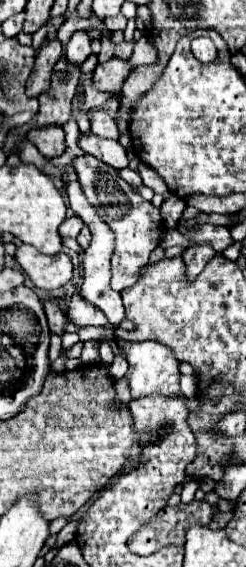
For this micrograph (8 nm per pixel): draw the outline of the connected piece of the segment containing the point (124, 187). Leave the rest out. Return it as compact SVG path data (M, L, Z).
M85 153L83 157L75 157L73 165L87 201L99 211L101 219L105 219L111 231L115 233L115 253L111 259L111 271L113 271L111 287L115 291L123 291L137 283L139 269L147 265L151 251L161 241L161 235L163 235L161 213L157 207L153 207L149 201L137 195L133 187L125 183L113 167L99 163L99 159Z

